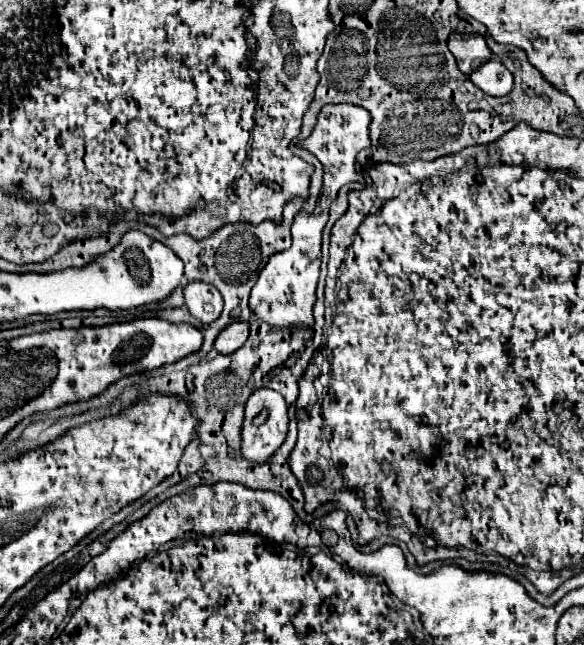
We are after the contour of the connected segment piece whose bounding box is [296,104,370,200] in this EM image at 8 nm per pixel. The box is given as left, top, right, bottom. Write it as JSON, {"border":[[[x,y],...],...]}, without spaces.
{"border":[[[328,104],[318,114],[318,122],[312,130],[312,136],[306,140],[300,140],[296,146],[308,150],[314,154],[320,164],[324,166],[324,186],[332,188],[332,200],[336,198],[338,190],[348,182],[359,182],[365,184],[365,178],[356,171],[356,154],[362,148],[370,146],[368,138],[368,124],[370,114],[354,104]]]}

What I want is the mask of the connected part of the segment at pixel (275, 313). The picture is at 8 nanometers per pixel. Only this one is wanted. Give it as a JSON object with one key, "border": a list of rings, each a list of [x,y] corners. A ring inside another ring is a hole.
{"border":[[[298,212],[292,224],[292,246],[280,254],[274,254],[264,270],[260,272],[252,294],[250,308],[252,312],[276,328],[296,328],[296,326],[312,326],[312,308],[316,302],[316,284],[322,264],[322,230],[328,218],[317,218],[317,215]]]}

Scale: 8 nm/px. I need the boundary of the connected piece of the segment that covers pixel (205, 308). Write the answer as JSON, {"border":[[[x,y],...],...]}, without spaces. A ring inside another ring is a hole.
{"border":[[[188,282],[184,286],[184,298],[192,316],[202,320],[204,326],[212,324],[220,316],[224,306],[222,294],[206,282]]]}

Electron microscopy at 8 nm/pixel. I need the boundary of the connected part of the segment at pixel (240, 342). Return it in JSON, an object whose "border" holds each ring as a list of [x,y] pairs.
{"border":[[[232,322],[216,338],[216,350],[220,354],[232,354],[240,346],[244,346],[244,342],[248,340],[248,334],[250,334],[250,324],[248,322]]]}

